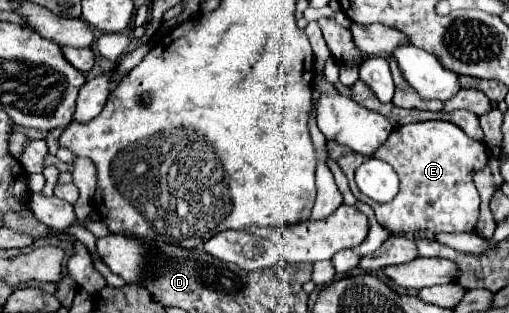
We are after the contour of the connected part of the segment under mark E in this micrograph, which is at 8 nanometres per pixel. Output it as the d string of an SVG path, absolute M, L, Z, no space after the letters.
M423 121L401 125L391 131L389 139L373 153L373 157L391 163L399 175L401 189L397 197L389 203L377 203L359 193L353 181L355 169L367 159L359 153L343 155L337 163L349 179L351 193L373 207L381 227L391 229L393 235L407 235L419 229L429 229L431 233L461 233L473 231L479 221L479 193L473 183L475 171L481 171L489 163L489 151L481 141L467 137L457 125L449 121Z

